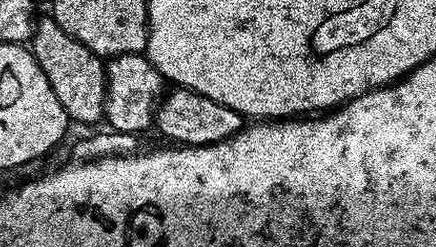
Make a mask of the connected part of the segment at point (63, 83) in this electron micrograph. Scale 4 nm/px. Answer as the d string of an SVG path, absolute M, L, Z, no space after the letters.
M50 16L35 23L30 39L30 49L34 60L38 60L38 68L50 80L58 102L67 112L69 121L80 124L94 124L103 119L106 96L106 76L104 75L105 59L98 57L86 44L74 40L70 32L66 32Z

